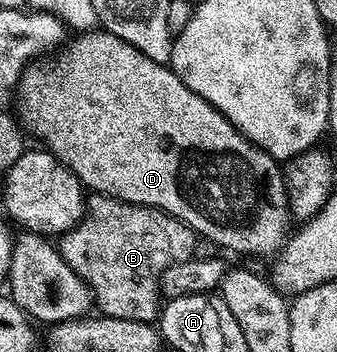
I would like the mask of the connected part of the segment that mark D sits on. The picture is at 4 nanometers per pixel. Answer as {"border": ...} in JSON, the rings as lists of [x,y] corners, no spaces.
{"border":[[[97,27],[92,32],[82,32],[77,40],[61,58],[53,65],[53,70],[48,73],[45,69],[30,68],[19,83],[21,101],[25,104],[24,120],[33,124],[33,133],[42,137],[44,148],[59,158],[74,175],[81,180],[86,190],[102,197],[114,197],[116,201],[126,201],[132,205],[146,205],[152,209],[161,209],[170,213],[183,224],[190,225],[193,232],[206,241],[214,241],[222,250],[230,249],[233,253],[242,253],[245,257],[269,257],[281,253],[285,248],[287,238],[290,236],[289,221],[289,189],[285,186],[285,174],[282,166],[267,151],[263,151],[255,143],[251,143],[243,136],[230,121],[221,114],[203,95],[191,91],[179,75],[173,73],[168,64],[147,59],[143,51],[131,47],[119,35],[111,35],[104,29]]]}

